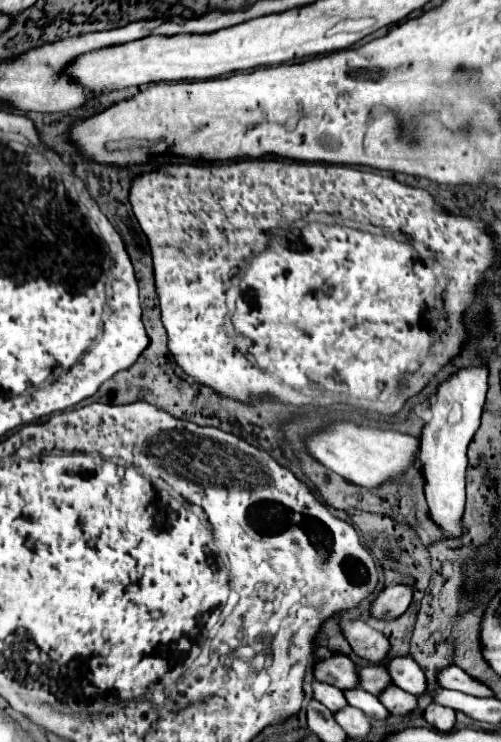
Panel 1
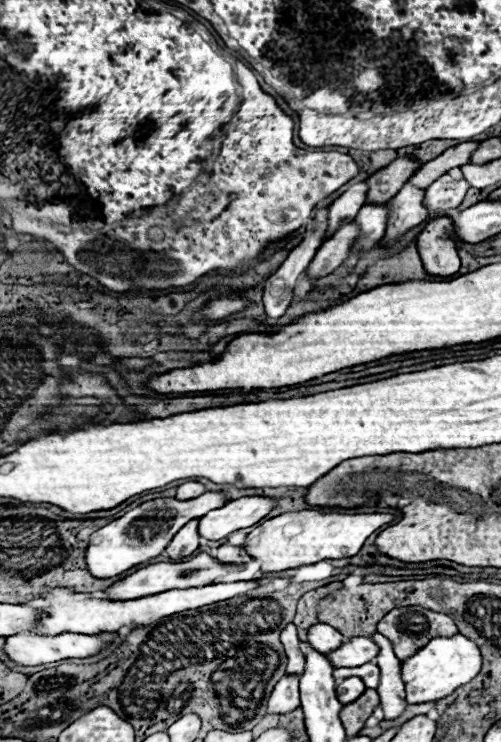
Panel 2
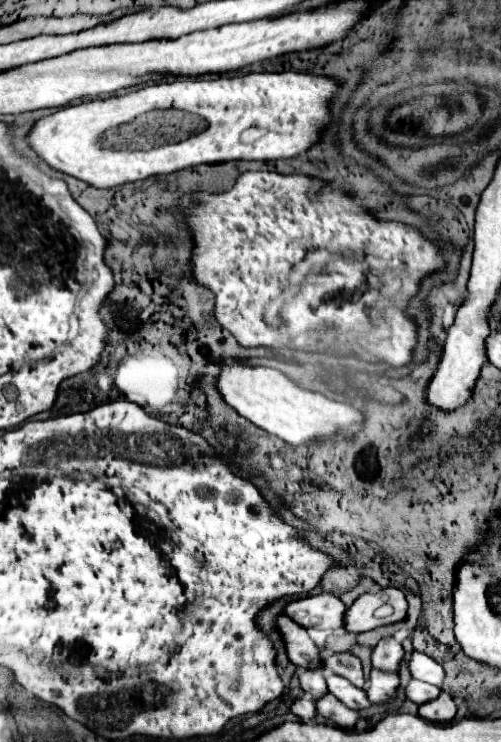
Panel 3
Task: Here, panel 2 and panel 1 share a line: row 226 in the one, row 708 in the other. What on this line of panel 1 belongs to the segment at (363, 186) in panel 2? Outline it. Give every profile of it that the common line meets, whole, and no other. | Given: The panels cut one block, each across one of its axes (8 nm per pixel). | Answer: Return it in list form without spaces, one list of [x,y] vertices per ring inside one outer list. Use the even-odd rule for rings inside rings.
[[[314,682],[312,690],[314,690],[314,698],[322,702],[330,712],[338,712],[342,706],[346,706],[346,698],[342,690],[336,690],[334,686],[328,686],[324,682]]]

